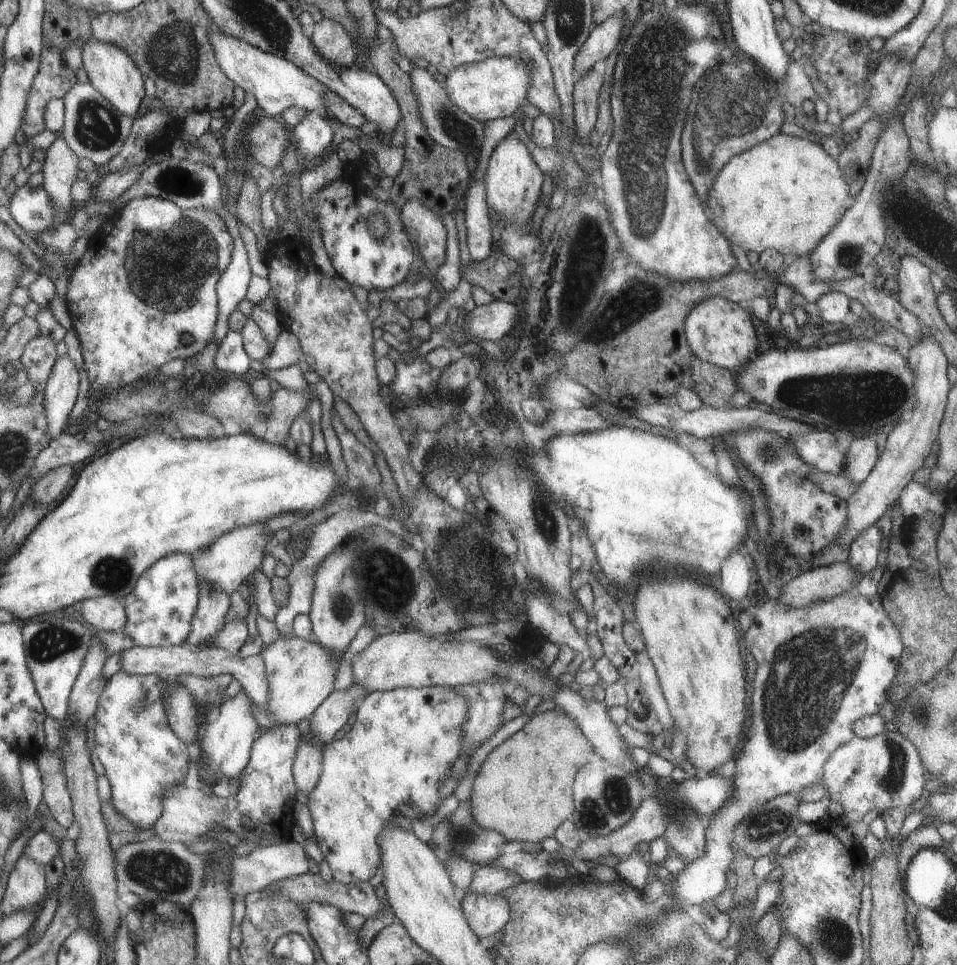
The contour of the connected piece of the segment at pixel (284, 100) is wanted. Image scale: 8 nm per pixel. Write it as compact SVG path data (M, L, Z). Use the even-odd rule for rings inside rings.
M213 26L208 32L208 44L227 77L241 90L253 94L262 115L278 118L283 108L290 106L301 107L304 111L315 111L325 106L326 87L287 59L223 34Z

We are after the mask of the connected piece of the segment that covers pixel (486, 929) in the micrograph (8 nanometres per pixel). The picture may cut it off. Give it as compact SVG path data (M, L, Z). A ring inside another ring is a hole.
M463 892L460 899L468 925L481 938L503 929L509 920L509 902L499 894Z

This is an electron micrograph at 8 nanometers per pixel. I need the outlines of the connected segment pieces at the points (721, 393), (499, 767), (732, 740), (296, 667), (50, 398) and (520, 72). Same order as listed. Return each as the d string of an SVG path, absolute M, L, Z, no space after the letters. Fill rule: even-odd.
M692 356L689 362L692 389L707 407L729 408L729 397L737 390L729 369L703 362Z
M553 709L534 714L524 727L494 747L485 757L470 788L470 813L481 828L494 830L506 841L540 842L552 836L565 819L571 819L571 782L591 752L589 739L577 723Z
M691 578L643 582L633 598L635 621L660 683L672 727L686 736L684 754L698 772L708 774L731 759L741 732L745 682L735 620L723 596Z
M277 637L272 643L266 644L260 652L264 662L266 679L268 682L268 701L262 708L273 716L276 724L295 724L300 719L308 719L312 712L327 698L335 689L335 675L339 668L341 658L334 657L324 646L315 640L302 639L299 637Z
M65 353L61 355L51 373L45 394L48 414L48 431L52 439L65 431L67 418L77 404L81 374L73 358Z
M489 57L454 68L445 76L442 87L459 110L485 123L494 118L513 116L517 108L526 103L531 84L530 68L521 59Z

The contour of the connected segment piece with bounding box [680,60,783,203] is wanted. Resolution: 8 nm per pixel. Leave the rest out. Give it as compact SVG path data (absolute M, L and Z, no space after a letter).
M731 60L731 62L718 62L700 76L692 89L687 116L684 120L683 132L680 133L680 147L682 162L688 178L692 183L701 202L708 200L708 190L714 184L714 179L720 174L720 170L731 158L760 145L779 132L779 126L783 124L782 91L778 84L771 82L767 76L759 76L759 106L757 106L757 70L751 60Z

